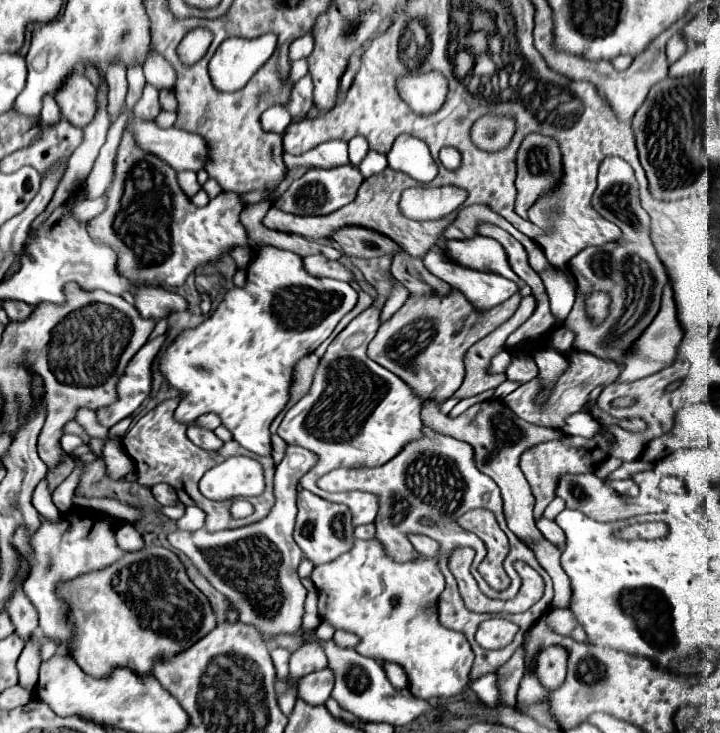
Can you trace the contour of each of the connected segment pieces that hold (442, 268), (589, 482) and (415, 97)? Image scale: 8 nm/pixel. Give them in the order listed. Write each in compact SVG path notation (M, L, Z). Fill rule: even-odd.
M434 246L426 254L424 266L434 276L442 278L452 288L460 290L474 304L476 310L494 308L498 304L502 304L504 300L508 300L518 290L518 286L514 282L510 282L498 274L476 272L476 270L450 262L438 246Z
M584 472L584 474L564 474L558 480L556 486L556 496L560 496L566 502L566 508L574 508L584 512L586 516L598 520L598 522L612 522L612 520L624 520L624 518L632 518L638 514L646 514L646 512L662 512L664 506L648 496L638 496L638 498L630 498L630 496L622 496L616 490L612 490L602 478L598 478L594 472Z
M428 72L422 76L406 76L398 80L398 92L414 112L432 114L444 104L446 78L438 72Z

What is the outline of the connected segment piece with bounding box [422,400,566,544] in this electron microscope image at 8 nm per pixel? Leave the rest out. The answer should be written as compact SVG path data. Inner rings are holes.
M486 400L480 404L470 406L464 414L450 418L448 414L442 414L438 404L434 402L426 402L422 406L422 422L426 422L430 428L442 432L442 434L452 434L458 440L466 440L468 444L472 444L474 448L474 460L480 472L484 472L486 476L490 476L500 492L502 492L502 500L504 500L504 516L508 522L508 528L526 544L534 544L544 540L542 532L538 532L536 528L536 520L534 520L534 496L530 492L530 486L524 478L524 472L520 470L520 456L524 450L542 444L542 442L550 442L550 440L562 440L566 434L554 428L544 428L544 426L534 426L528 422L522 422L504 402L500 400Z

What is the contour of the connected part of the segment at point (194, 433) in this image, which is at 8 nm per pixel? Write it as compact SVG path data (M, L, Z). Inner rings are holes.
M194 422L188 425L187 436L196 446L200 446L202 450L218 450L224 444L212 430L198 428Z

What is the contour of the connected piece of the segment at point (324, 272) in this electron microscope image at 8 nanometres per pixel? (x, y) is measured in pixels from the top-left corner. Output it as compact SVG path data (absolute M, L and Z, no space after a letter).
M308 256L304 258L304 268L308 274L312 276L326 276L326 278L336 278L336 280L344 280L344 282L356 282L354 272L346 266L342 266L340 262L332 262L324 256Z

